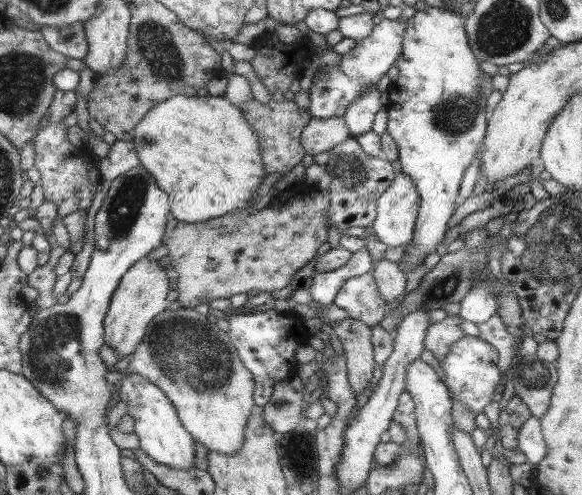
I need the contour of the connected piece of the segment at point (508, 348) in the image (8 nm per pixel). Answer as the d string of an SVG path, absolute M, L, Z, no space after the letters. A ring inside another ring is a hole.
M494 313L486 322L477 324L476 328L478 329L477 337L484 339L484 342L491 343L499 354L498 368L502 379L500 385L495 387L495 394L492 396L492 400L498 402L504 390L504 372L508 369L508 365L515 361L514 348L519 344L518 337L506 331L497 313Z

